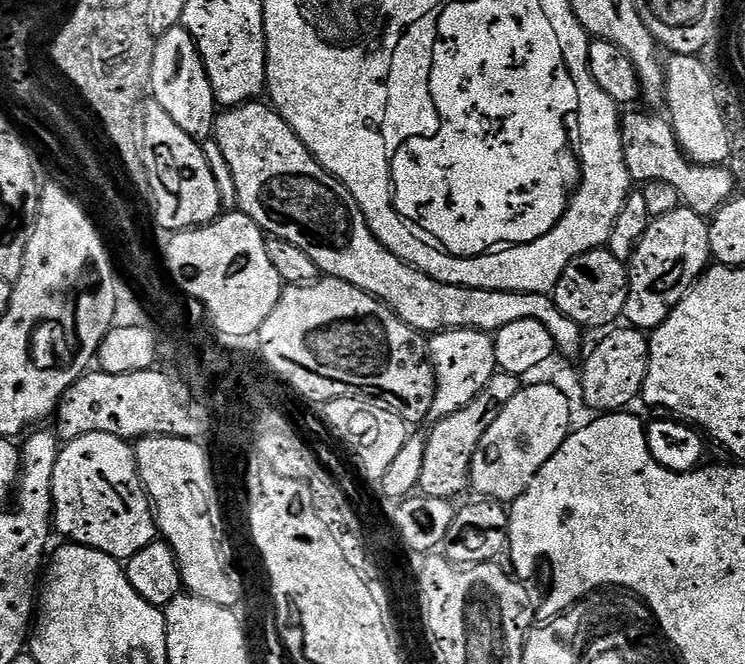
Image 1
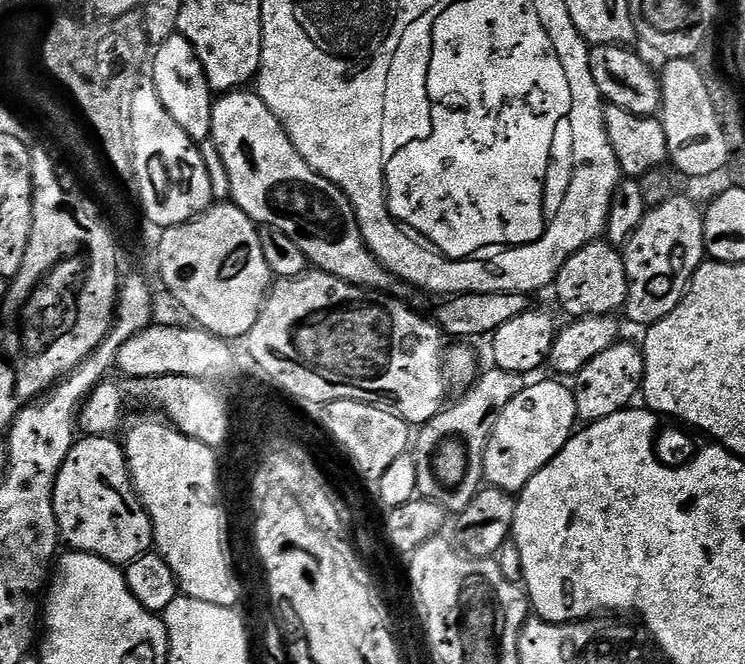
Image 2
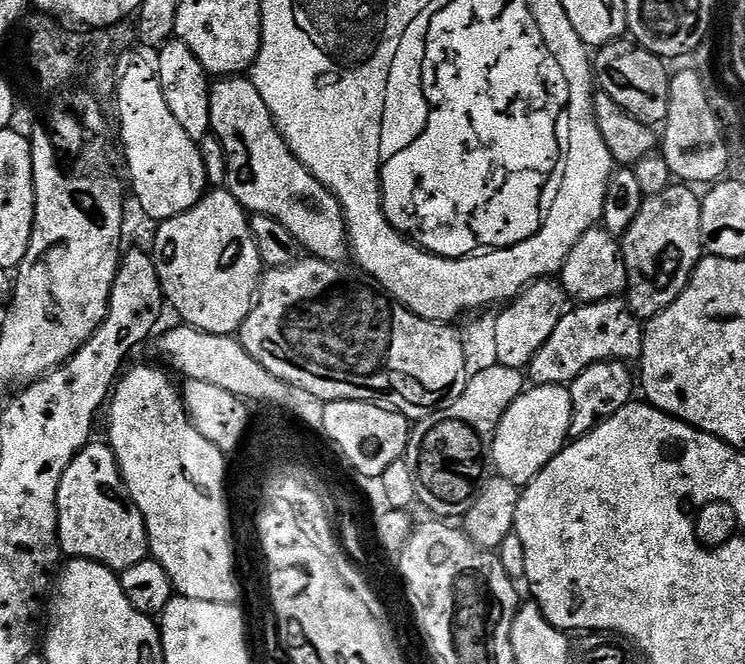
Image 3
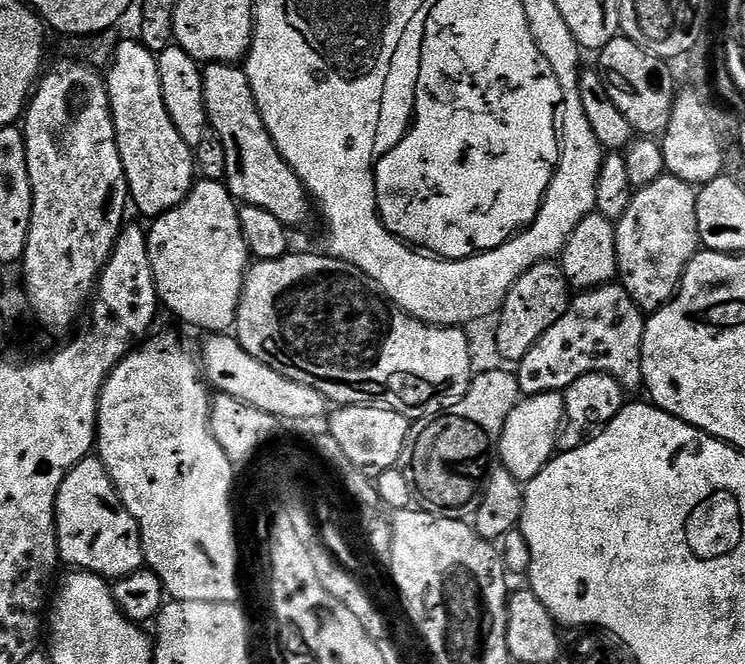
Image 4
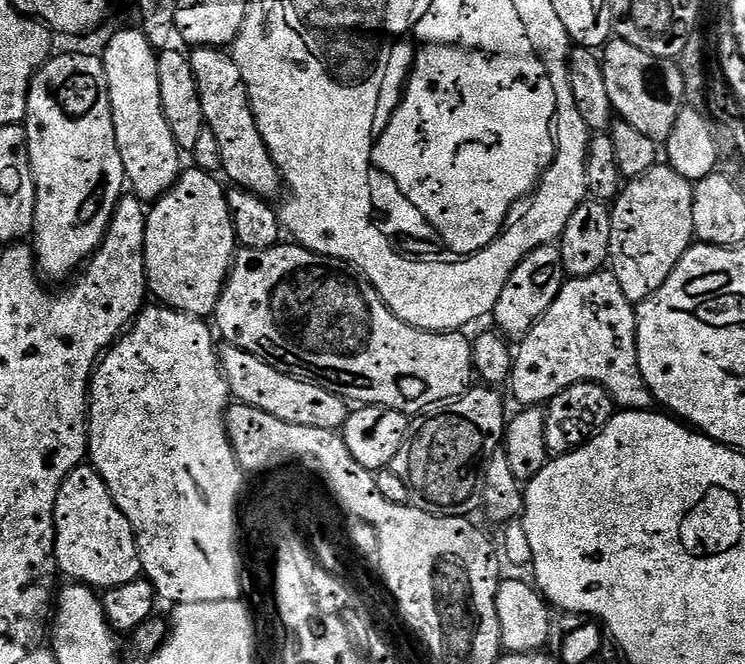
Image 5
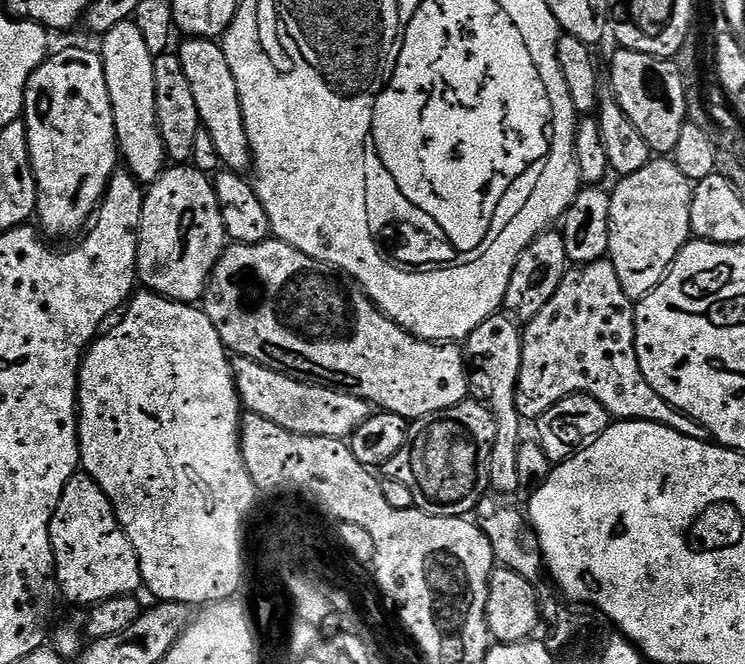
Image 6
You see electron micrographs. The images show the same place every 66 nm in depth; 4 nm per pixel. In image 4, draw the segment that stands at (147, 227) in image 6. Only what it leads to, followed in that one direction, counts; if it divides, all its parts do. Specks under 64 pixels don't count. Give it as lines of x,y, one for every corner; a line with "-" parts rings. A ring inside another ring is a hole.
197,179
181,204
155,217
151,224
152,229
149,227
146,235
159,303
163,307
165,304
178,319
185,320
196,328
205,328
205,333
220,334
231,329
236,319
236,307
240,304
240,295
244,289
244,278
250,267
250,253
246,246
246,238
242,238
240,208
229,192
227,183

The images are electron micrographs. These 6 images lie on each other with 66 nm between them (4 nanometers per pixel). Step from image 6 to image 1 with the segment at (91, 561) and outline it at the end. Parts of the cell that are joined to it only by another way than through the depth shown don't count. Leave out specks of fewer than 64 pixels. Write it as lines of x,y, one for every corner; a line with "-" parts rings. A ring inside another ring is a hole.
82,434
82,438
74,438
61,447
52,479
52,511
55,531
61,532
65,541
93,548
121,562
150,546
158,536
154,505
140,480
135,447
114,434

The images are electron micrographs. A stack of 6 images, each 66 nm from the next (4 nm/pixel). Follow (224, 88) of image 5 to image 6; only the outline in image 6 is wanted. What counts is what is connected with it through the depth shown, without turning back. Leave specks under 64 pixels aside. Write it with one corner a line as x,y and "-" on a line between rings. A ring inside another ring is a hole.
194,36
183,42
185,44
178,49
178,55
182,70
186,70
186,78
190,78
190,90
194,90
194,103
198,105
201,125
210,130
210,138
214,138
221,165
233,172
247,173
254,164
252,147
242,118
238,82
230,70
230,62
226,62
224,49
215,39
202,36

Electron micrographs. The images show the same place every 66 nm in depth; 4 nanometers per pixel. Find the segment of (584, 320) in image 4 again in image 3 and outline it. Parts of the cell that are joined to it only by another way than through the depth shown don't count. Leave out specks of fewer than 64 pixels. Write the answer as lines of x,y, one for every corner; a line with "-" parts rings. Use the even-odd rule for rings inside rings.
627,299
581,304
573,309
573,312
572,309
565,311
558,326
554,326
554,334
550,334
542,350
538,350
528,363
526,376
533,385
568,386
578,374
582,374
582,370
604,360
639,361
640,351
644,349
644,330
641,321
629,310

